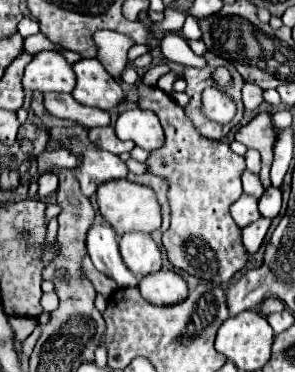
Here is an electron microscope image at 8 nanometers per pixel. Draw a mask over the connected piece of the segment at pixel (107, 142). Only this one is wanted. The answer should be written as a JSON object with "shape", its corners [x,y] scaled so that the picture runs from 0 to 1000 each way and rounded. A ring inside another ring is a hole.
{"shape":[[[353,339],[353,344],[312,344],[298,360],[305,382],[339,392],[346,403],[366,403],[380,414],[414,414],[414,409],[441,409],[454,398],[454,382],[414,382],[393,360],[380,339]]]}

